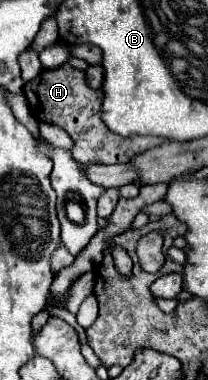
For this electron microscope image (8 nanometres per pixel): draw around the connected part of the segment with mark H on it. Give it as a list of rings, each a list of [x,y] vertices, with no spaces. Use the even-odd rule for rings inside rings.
[[[62,64],[54,70],[42,70],[32,82],[24,84],[24,96],[30,104],[32,116],[40,122],[56,124],[66,130],[74,142],[72,156],[82,164],[118,164],[130,162],[134,156],[142,154],[148,148],[160,146],[168,142],[166,138],[154,136],[118,136],[108,130],[108,126],[100,118],[100,108],[104,100],[102,90],[92,90],[86,82],[86,74],[82,70],[72,68],[70,64]]]

